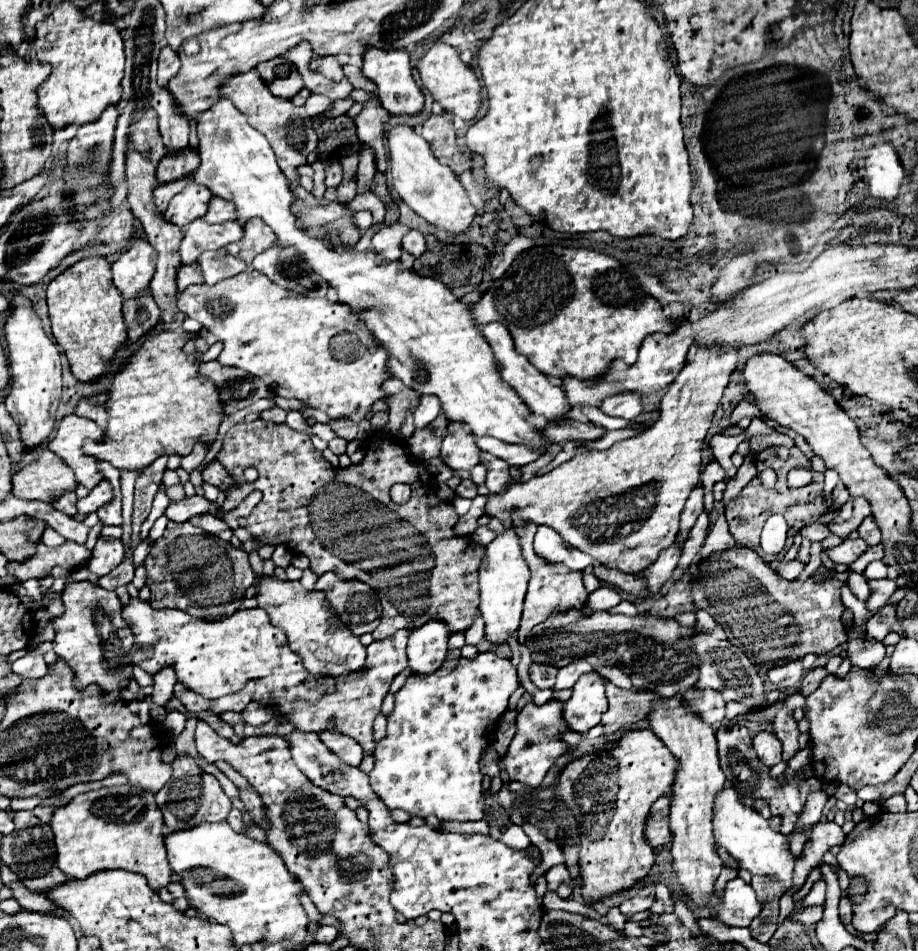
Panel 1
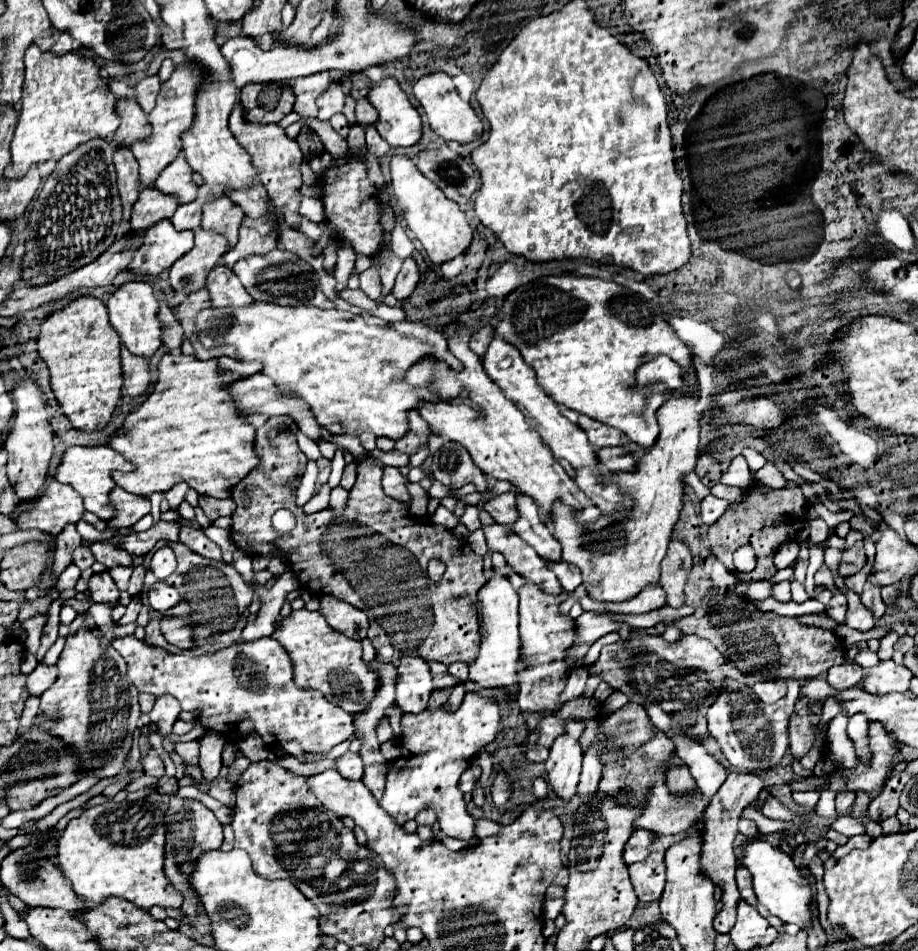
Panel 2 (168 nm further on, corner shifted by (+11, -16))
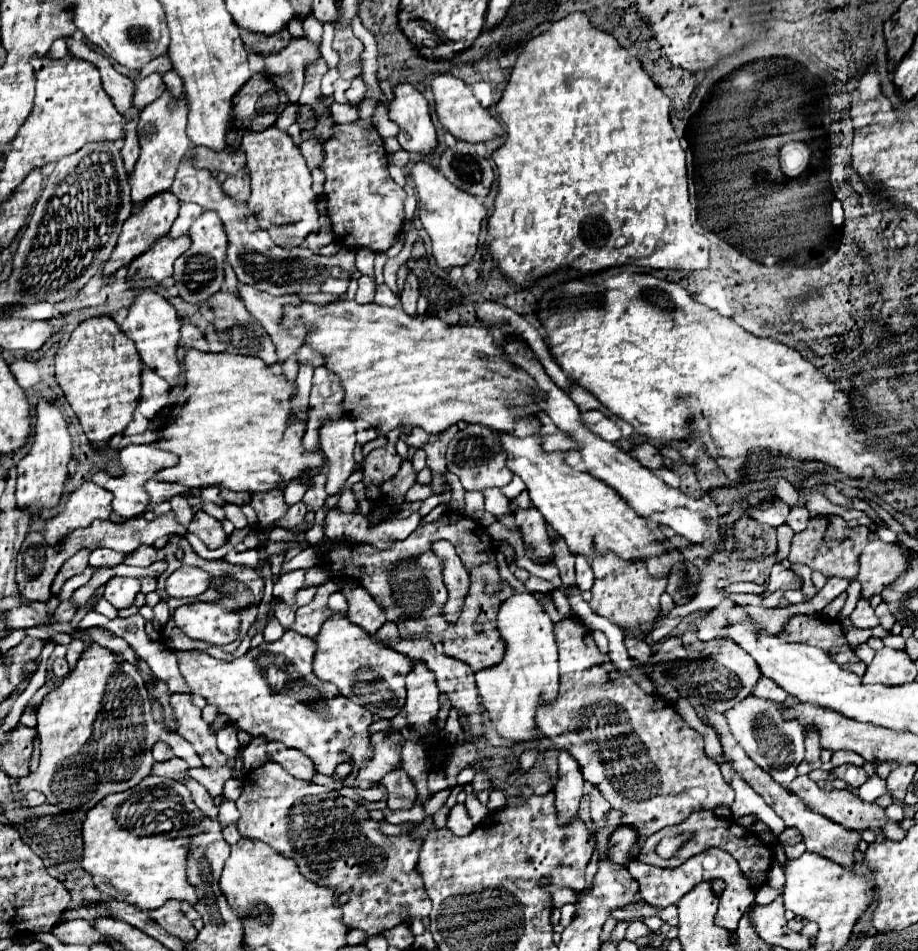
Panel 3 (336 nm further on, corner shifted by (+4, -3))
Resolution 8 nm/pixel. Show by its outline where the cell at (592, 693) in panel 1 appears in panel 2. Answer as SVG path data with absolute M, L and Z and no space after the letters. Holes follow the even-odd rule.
M567 720L565 734L557 736L557 740L551 746L549 760L545 762L547 780L555 794L561 796L563 800L569 800L579 784L583 756L579 738L583 732L585 732L583 720Z

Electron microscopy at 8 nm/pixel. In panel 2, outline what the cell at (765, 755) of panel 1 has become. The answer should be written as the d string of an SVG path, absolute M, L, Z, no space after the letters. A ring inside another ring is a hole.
M731 772L727 776L727 780L723 782L723 786L717 790L717 794L711 798L709 808L705 810L705 828L703 828L703 872L723 890L723 910L715 916L715 930L725 934L733 928L735 924L735 908L739 902L739 892L737 892L737 884L735 884L735 868L737 868L737 860L735 860L735 852L733 852L733 842L737 836L737 820L743 812L745 806L749 806L759 790L763 788L763 776L757 774L753 776L753 772Z

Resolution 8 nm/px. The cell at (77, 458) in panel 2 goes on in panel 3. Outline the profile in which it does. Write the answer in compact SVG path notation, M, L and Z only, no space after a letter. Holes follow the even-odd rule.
M128 445L126 449L122 449L118 453L118 465L116 465L118 469L124 471L124 475L122 477L110 477L108 471L100 471L92 477L92 481L98 483L100 487L108 489L114 495L114 501L112 501L114 513L118 513L124 519L132 519L132 517L142 515L146 511L146 507L150 505L148 493L144 491L144 483L148 483L156 475L156 471L160 471L164 467L174 467L176 461L178 459L174 453L162 451L156 445Z

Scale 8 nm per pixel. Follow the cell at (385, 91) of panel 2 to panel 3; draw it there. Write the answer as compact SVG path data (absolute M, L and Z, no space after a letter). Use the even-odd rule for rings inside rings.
M402 83L394 87L394 101L390 103L388 117L400 127L398 143L404 151L430 155L438 147L428 103L412 85Z

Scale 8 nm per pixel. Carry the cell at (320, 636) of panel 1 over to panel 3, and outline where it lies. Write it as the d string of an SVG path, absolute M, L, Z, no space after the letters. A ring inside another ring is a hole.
M336 613L328 621L324 621L324 625L316 637L316 645L318 645L318 653L314 659L316 677L322 681L334 683L340 689L354 687L354 677L360 669L372 669L380 675L380 679L390 681L394 677L404 677L414 667L414 663L406 655L400 655L398 651L386 647L384 643L374 641L364 629L350 623L346 619L346 615L342 615L342 613Z

